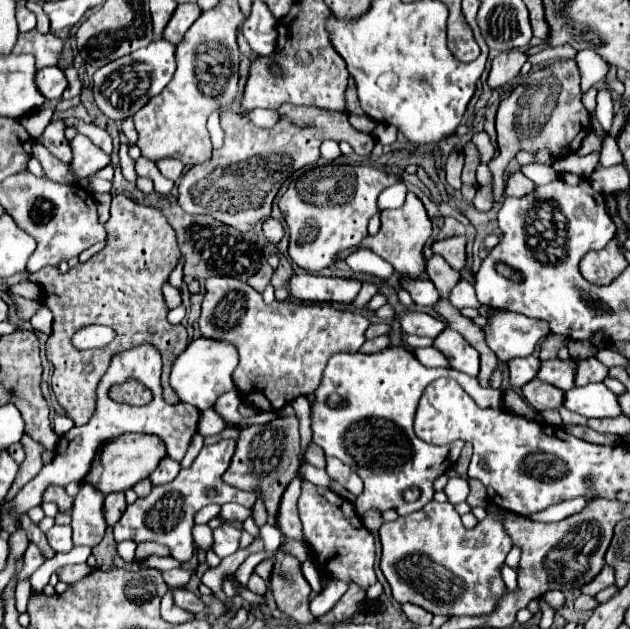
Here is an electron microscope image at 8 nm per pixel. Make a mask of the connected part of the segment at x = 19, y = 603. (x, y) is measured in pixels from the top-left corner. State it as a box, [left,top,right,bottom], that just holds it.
[16,581,30,613]

